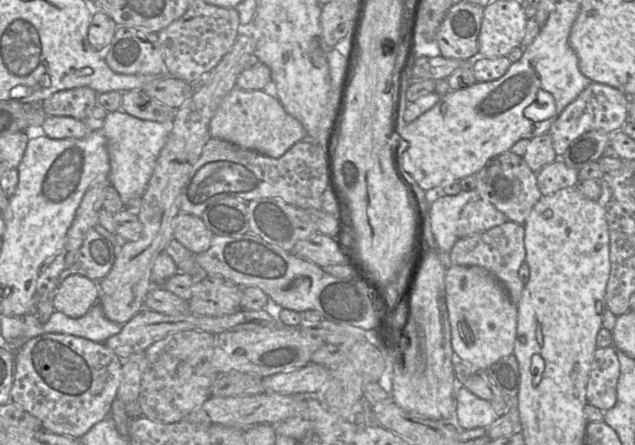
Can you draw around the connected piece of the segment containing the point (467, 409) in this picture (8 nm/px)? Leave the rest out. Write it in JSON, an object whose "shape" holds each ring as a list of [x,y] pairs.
{"shape":[[[463,385],[456,391],[455,423],[462,429],[487,428],[499,416],[494,412],[491,402],[481,399]]]}

